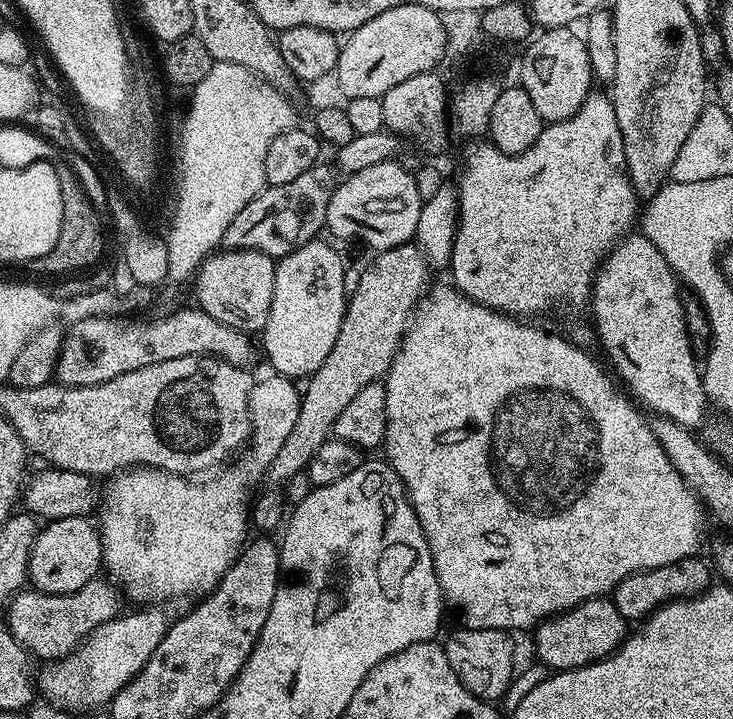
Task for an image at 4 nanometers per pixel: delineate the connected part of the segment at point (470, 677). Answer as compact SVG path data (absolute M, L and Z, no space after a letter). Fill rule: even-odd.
M457 627L444 642L444 653L451 669L457 674L466 690L488 703L498 702L508 690L514 676L516 644L512 632Z

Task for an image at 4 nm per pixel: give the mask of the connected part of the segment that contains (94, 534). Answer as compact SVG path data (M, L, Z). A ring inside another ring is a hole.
M71 516L47 521L37 531L28 563L28 580L35 591L70 594L82 590L86 582L97 579L104 562L104 551L99 527L90 521L88 516Z

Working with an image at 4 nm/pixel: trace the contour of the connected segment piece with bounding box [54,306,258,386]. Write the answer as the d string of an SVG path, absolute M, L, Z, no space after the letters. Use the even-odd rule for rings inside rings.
M199 306L191 307L168 312L142 324L126 324L122 321L125 319L111 315L73 323L63 337L55 379L69 386L94 386L110 382L110 378L118 378L118 374L183 356L218 356L237 366L251 365L256 352L258 356L258 348L252 345L253 337L249 333L226 326L218 322L218 318L210 318L210 314L203 312Z

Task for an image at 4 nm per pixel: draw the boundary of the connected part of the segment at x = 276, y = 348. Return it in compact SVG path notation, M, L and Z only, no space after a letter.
M312 239L276 260L274 298L270 302L270 318L266 318L266 326L262 330L262 352L268 355L272 363L271 371L281 376L311 376L318 366L322 366L322 362L326 362L326 354L334 350L334 338L338 338L338 330L342 330L344 310L348 307L346 288L344 292L344 260L322 239Z

